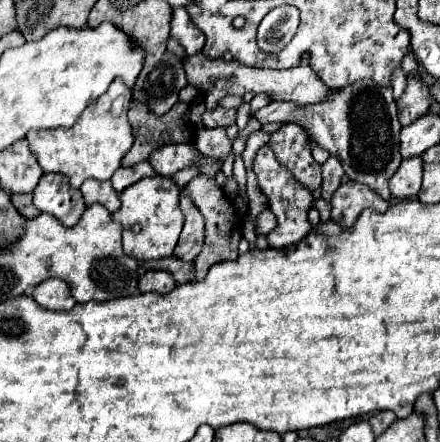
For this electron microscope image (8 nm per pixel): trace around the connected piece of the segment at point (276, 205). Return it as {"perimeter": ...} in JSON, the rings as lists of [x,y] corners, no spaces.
{"perimeter":[[[266,147],[258,149],[256,157],[254,157],[254,165],[252,165],[256,177],[258,177],[258,187],[262,187],[262,193],[266,195],[268,199],[268,207],[272,209],[272,213],[276,215],[278,219],[278,225],[274,231],[270,231],[266,235],[268,239],[268,245],[272,249],[282,249],[282,247],[288,247],[288,245],[294,245],[298,243],[302,237],[308,235],[308,231],[312,229],[312,225],[308,223],[308,209],[312,207],[314,203],[314,197],[312,197],[312,191],[306,189],[304,185],[300,185],[294,175],[282,165],[278,163],[278,159],[274,157],[274,151]]]}

